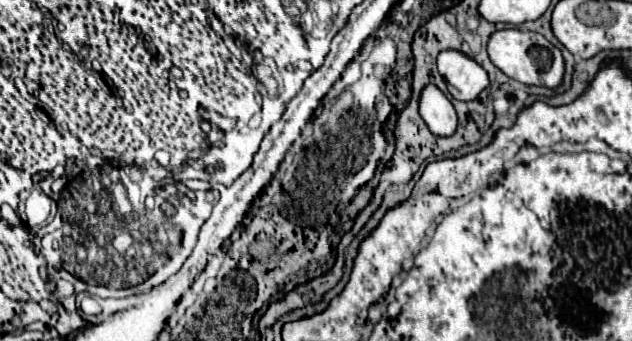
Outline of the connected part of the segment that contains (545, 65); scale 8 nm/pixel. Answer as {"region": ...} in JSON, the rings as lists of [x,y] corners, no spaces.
{"region":[[[504,29],[496,31],[490,37],[488,43],[488,55],[490,61],[508,77],[516,79],[524,85],[536,85],[536,87],[548,87],[556,89],[562,85],[564,79],[564,57],[558,47],[554,47],[548,39],[544,39],[540,33],[534,31],[522,31],[522,29]]]}

